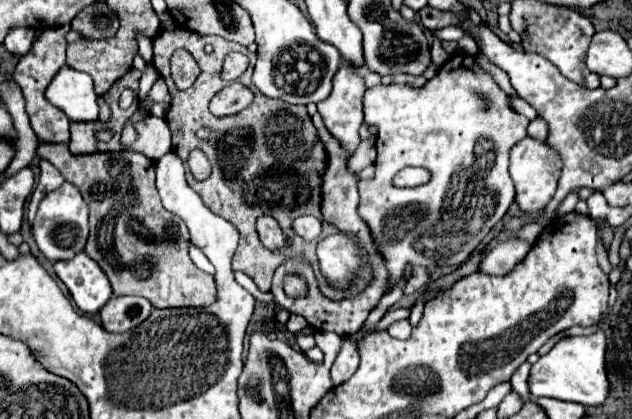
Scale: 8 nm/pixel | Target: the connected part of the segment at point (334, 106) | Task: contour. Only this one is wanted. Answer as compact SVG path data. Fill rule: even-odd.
M342 65L338 69L338 73L334 75L332 93L328 95L328 99L318 103L318 113L322 115L326 129L338 139L338 143L342 145L344 151L348 151L348 155L354 155L354 151L360 145L358 129L362 125L362 95L364 95L364 91L366 91L366 87L364 87L362 73L358 69L346 69L346 65Z

